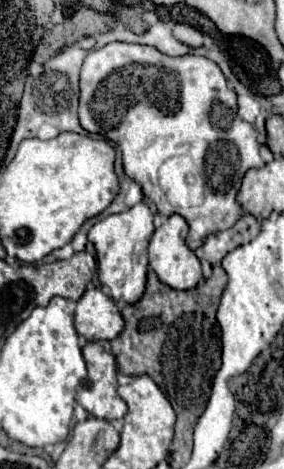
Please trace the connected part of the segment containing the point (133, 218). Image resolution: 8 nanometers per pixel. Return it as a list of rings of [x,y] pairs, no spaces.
[[[136,204],[130,210],[124,210],[120,214],[112,214],[100,222],[96,222],[90,232],[88,240],[96,246],[98,252],[98,278],[102,286],[108,290],[108,294],[118,302],[134,304],[144,294],[146,286],[146,270],[148,270],[148,240],[154,232],[152,224],[152,212],[148,204]]]

